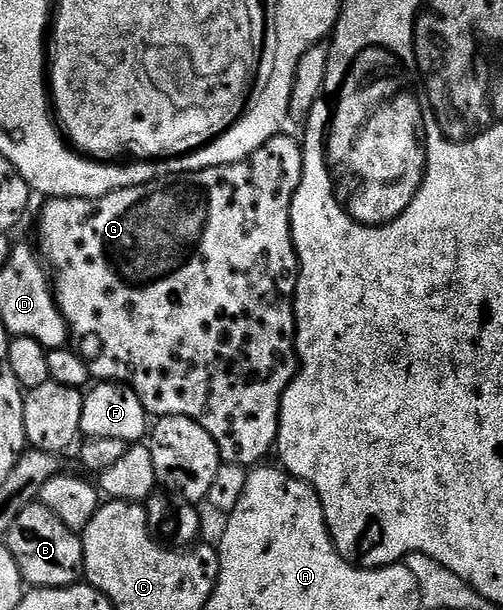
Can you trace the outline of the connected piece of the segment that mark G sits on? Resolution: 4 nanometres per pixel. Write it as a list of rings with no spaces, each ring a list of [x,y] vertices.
[[[278,133],[273,135],[259,149],[255,149],[255,153],[248,155],[242,163],[228,163],[222,167],[208,167],[202,171],[182,171],[180,173],[142,181],[135,184],[134,187],[115,189],[111,193],[100,195],[94,199],[46,198],[44,202],[42,202],[45,204],[41,207],[41,216],[37,219],[36,250],[39,252],[40,258],[44,260],[48,270],[51,272],[51,286],[53,288],[53,294],[57,296],[57,307],[63,313],[65,323],[69,326],[70,336],[75,340],[75,343],[77,339],[77,344],[75,344],[76,350],[83,357],[83,361],[87,365],[90,376],[97,381],[128,384],[128,386],[133,388],[133,392],[139,397],[139,401],[143,401],[143,409],[150,417],[182,415],[191,421],[195,421],[199,425],[203,425],[203,429],[207,429],[207,433],[211,433],[211,441],[215,441],[215,445],[219,449],[221,462],[234,463],[246,469],[260,464],[262,460],[264,460],[261,458],[263,458],[268,451],[272,452],[274,450],[277,442],[279,421],[281,420],[281,398],[283,397],[283,393],[291,385],[291,381],[297,376],[297,314],[293,312],[293,301],[297,297],[297,278],[301,272],[301,262],[297,260],[297,250],[293,244],[291,205],[293,204],[293,198],[295,197],[297,186],[299,185],[301,174],[303,173],[305,152],[302,144],[298,142],[298,140],[296,143],[291,136],[285,134],[286,133]]]

